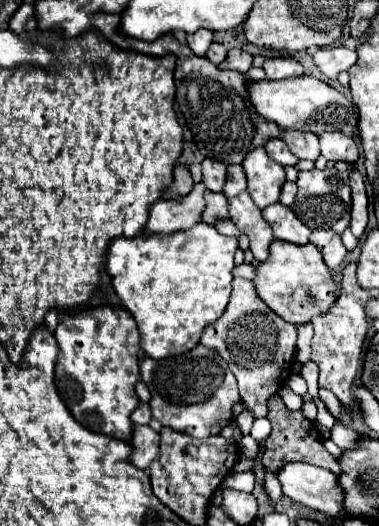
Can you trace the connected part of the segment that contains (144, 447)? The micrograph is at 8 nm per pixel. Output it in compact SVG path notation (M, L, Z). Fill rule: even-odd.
M135 426L129 444L133 448L129 462L141 470L147 470L159 456L159 434L151 430L151 426Z

